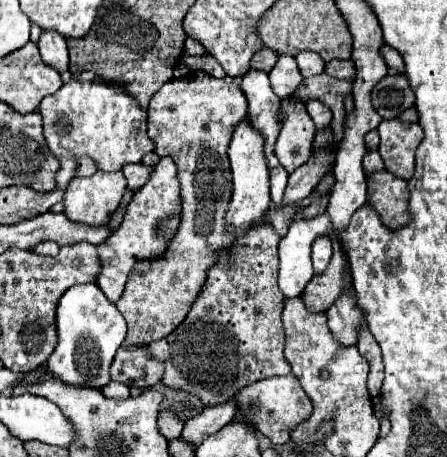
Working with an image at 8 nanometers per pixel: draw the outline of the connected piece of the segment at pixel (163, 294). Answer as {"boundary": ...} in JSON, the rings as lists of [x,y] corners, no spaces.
{"boundary":[[[189,73],[189,79],[167,81],[147,107],[149,137],[159,157],[171,157],[181,183],[181,227],[161,259],[147,259],[133,267],[121,299],[119,313],[127,321],[127,345],[149,345],[167,337],[189,313],[199,295],[207,271],[213,265],[213,251],[229,243],[225,231],[225,207],[233,191],[227,147],[235,125],[247,113],[247,99],[237,83],[215,79],[207,73]]]}

